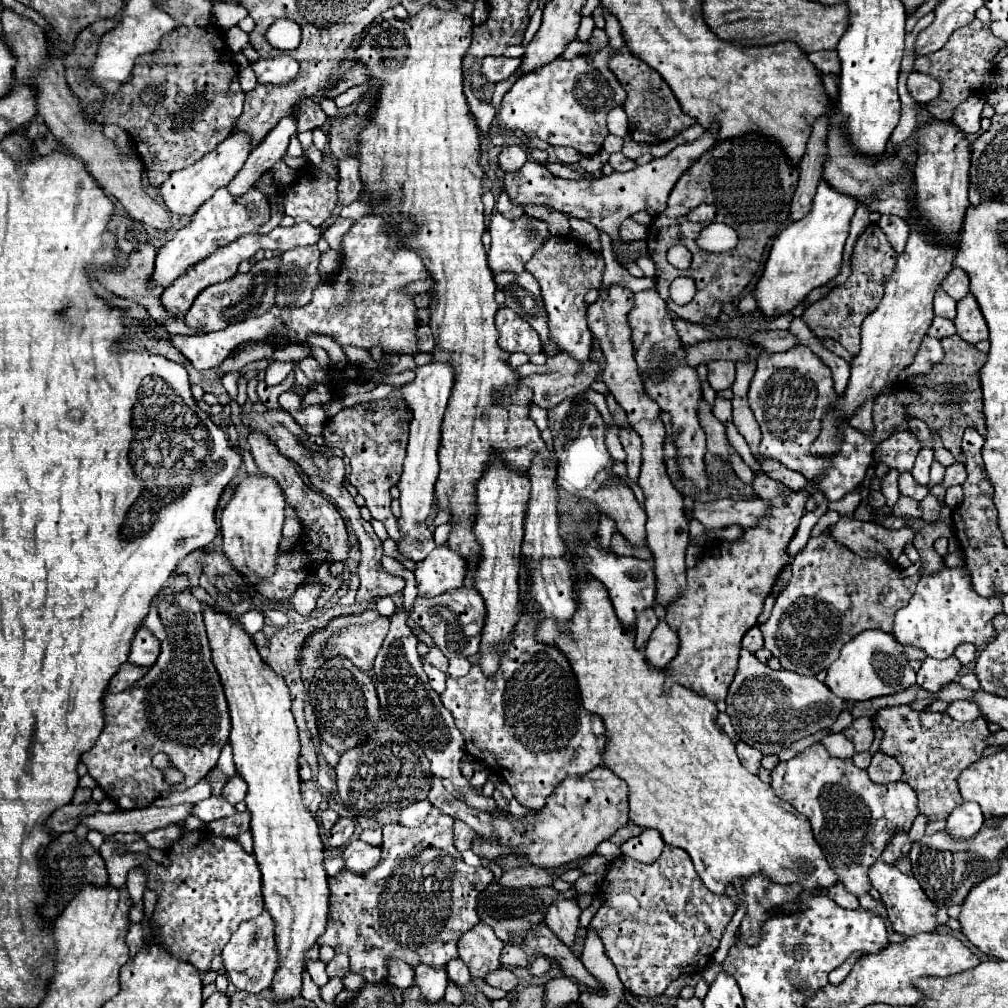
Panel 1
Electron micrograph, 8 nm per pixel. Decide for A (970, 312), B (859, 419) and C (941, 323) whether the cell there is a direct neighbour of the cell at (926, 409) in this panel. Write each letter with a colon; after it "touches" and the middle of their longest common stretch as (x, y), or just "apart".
A: touches (964, 341)
B: touches (871, 417)
C: touches (947, 336)

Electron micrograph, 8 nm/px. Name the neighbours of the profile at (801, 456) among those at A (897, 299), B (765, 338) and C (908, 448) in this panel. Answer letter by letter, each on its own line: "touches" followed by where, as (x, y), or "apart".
A: touches (819, 434)
B: touches (781, 351)
C: touches (873, 451)

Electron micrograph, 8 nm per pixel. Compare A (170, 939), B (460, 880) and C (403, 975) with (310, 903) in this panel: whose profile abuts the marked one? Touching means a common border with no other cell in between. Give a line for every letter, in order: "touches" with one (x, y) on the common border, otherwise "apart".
A: touches (261, 880)
B: touches (328, 909)
C: apart

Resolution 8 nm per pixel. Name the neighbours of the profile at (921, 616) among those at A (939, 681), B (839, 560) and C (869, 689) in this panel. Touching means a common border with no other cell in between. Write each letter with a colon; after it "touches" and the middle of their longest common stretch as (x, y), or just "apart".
A: touches (939, 658)
B: touches (905, 604)
C: touches (896, 639)

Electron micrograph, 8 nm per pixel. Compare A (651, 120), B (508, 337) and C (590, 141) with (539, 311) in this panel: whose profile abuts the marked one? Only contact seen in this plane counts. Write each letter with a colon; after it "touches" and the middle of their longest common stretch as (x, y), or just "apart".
A: apart
B: touches (528, 324)
C: apart

